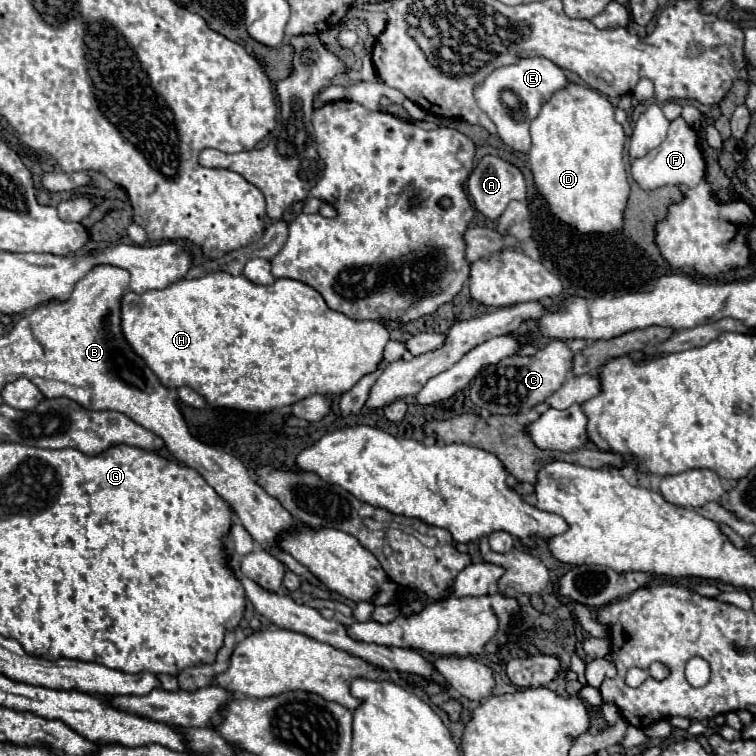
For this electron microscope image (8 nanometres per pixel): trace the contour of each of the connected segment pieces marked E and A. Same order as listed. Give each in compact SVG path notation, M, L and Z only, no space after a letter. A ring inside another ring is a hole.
M542 56L520 58L516 64L496 68L480 84L476 84L474 86L474 98L476 98L478 108L484 110L488 114L488 118L496 124L496 130L498 130L498 136L502 138L502 142L508 144L510 148L526 154L530 150L528 122L532 122L538 116L542 102L546 102L546 98L550 98L550 94L554 94L554 90L560 90L562 86L566 86L566 82L568 82L568 78L564 76L564 72L554 62L550 62L548 58L542 58ZM504 90L510 90L518 96L520 106L516 110L510 108L502 100Z
M484 156L468 176L466 188L476 210L490 220L500 218L510 200L526 200L522 172L498 156Z

